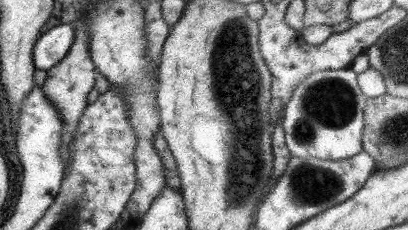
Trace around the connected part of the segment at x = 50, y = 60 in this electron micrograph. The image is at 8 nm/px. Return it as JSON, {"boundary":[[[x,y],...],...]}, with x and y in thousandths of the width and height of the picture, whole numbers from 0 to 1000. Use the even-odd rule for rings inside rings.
{"boundary":[[[169,100],[127,113],[96,148],[78,209],[81,291],[103,309],[130,296],[169,230],[179,178],[181,122]]]}

